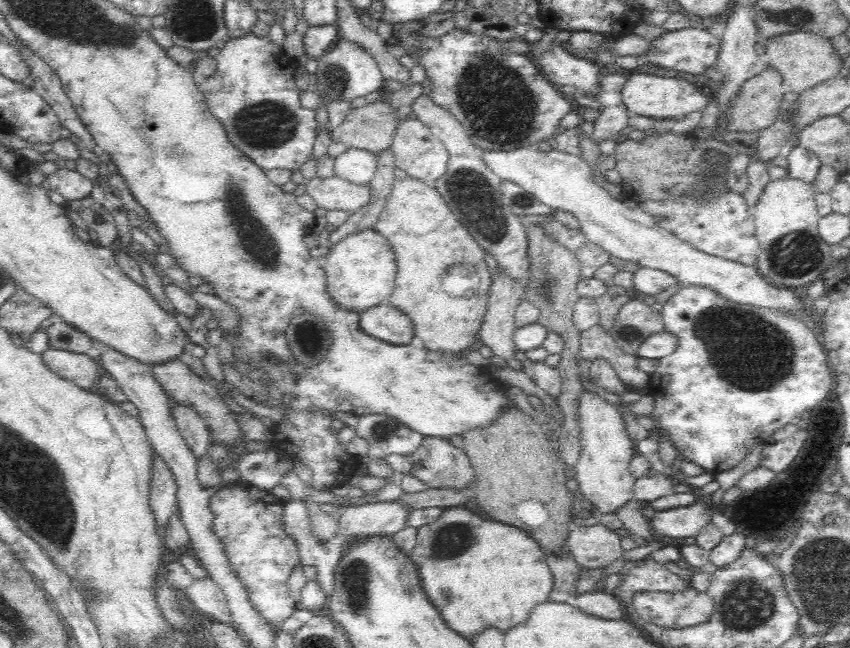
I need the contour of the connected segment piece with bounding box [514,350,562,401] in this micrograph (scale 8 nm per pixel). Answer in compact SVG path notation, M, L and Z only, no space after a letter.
M522 350L514 352L514 359L523 362L522 370L535 381L538 388L541 388L548 396L551 396L554 401L559 399L562 388L561 374L558 369L548 366L546 363L530 362Z

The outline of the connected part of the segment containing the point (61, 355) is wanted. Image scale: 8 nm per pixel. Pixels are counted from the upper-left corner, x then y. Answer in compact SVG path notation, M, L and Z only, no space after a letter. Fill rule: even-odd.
M49 347L41 356L44 364L58 376L72 381L80 389L95 388L101 369L91 354Z

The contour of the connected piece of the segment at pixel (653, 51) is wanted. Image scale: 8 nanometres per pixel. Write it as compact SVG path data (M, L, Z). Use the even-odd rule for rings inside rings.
M696 24L680 30L664 32L649 45L648 52L644 52L648 64L666 68L666 70L686 72L686 74L706 74L706 69L714 66L717 62L721 40L714 37L706 25Z

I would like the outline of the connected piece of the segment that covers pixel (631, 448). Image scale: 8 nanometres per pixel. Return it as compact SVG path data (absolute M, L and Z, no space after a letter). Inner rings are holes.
M584 391L578 398L578 429L580 452L575 467L575 479L578 481L580 492L601 514L614 513L633 499L633 488L637 478L629 469L636 456L636 442L630 439L620 410L594 392Z

